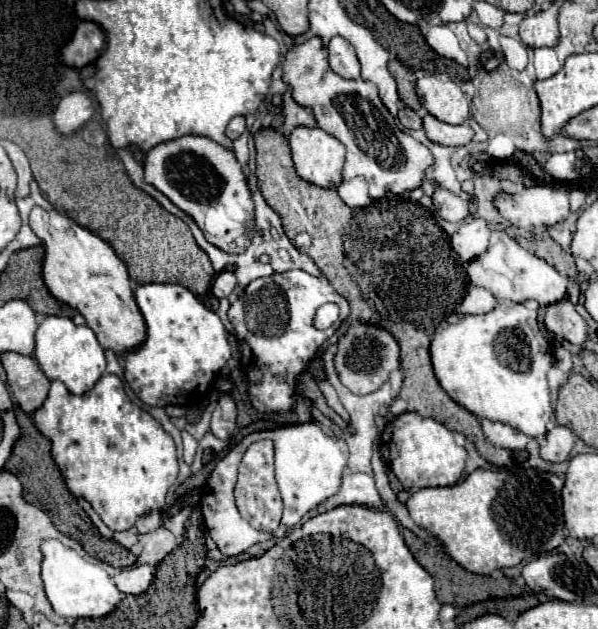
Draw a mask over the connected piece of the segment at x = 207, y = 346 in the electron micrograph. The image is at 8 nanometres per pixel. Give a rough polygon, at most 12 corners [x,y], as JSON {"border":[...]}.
{"border":[[140,285],[148,337],[126,381],[190,405],[230,359],[228,331],[182,285]]}

